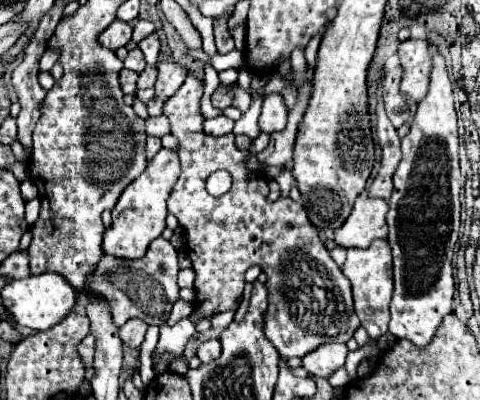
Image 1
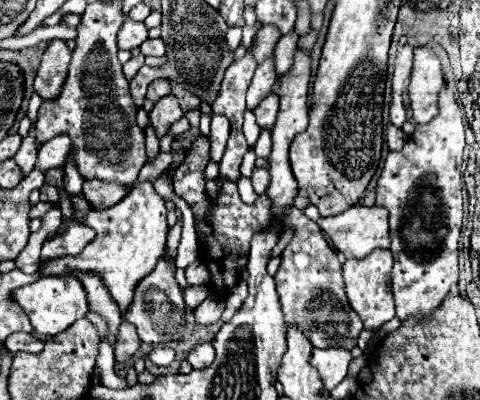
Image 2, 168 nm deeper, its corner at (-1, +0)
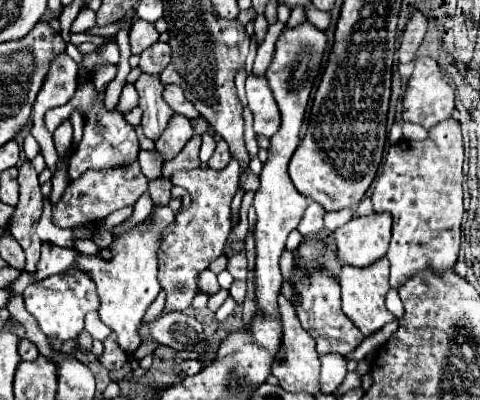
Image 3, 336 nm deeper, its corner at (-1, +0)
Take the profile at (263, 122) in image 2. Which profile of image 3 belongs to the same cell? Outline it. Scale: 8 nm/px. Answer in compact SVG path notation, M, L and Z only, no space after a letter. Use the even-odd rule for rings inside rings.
M249 75L245 83L245 91L247 91L249 109L253 111L253 119L255 119L255 133L261 133L265 137L275 135L281 125L281 115L275 97L267 85L267 79Z

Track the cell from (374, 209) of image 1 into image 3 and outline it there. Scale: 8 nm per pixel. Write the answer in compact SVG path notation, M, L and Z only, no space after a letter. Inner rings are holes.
M373 213L367 217L355 217L341 225L333 235L339 259L353 267L367 267L387 253L391 215Z

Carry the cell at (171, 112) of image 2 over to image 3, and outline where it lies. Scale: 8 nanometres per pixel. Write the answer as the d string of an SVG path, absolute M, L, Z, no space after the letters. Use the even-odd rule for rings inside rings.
M175 113L175 117L171 117L171 125L167 125L167 131L163 131L159 141L155 141L155 149L161 151L165 159L173 159L183 149L183 145L191 139L191 135L193 129L189 119Z

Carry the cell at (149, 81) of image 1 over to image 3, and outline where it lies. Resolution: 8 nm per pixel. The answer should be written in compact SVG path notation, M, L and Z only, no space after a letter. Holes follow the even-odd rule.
M165 85L163 89L163 101L167 101L167 105L171 105L173 111L189 117L189 119L195 119L199 117L199 113L193 109L193 105L185 99L183 91L179 89L179 85Z

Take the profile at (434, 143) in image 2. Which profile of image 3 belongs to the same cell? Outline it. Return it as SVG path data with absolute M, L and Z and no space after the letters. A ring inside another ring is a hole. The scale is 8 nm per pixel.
M449 117L439 125L429 129L429 137L423 141L399 141L387 151L383 169L373 187L373 207L375 211L387 211L393 215L393 237L387 251L391 263L391 289L399 289L419 271L435 271L437 275L455 267L459 257L461 241L461 221L463 221L463 135L459 121Z

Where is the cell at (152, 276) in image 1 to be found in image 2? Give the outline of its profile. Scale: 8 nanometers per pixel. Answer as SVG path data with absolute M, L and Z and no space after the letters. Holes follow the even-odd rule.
M163 257L163 261L155 267L153 273L149 273L149 277L145 277L139 283L139 289L135 291L135 301L131 303L131 309L127 311L127 321L133 323L137 327L139 339L151 347L155 345L165 345L169 341L179 341L185 333L185 301L183 301L183 293L179 291L175 279L175 265L167 261L167 257Z

